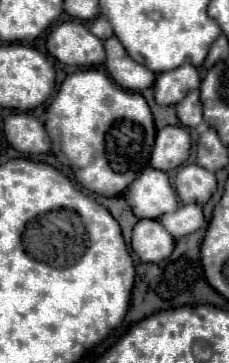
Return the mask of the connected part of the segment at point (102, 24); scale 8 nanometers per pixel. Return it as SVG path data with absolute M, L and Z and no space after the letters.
M97 17L93 21L93 25L91 25L91 33L97 35L101 41L105 41L105 39L109 39L113 35L113 27L105 17Z

